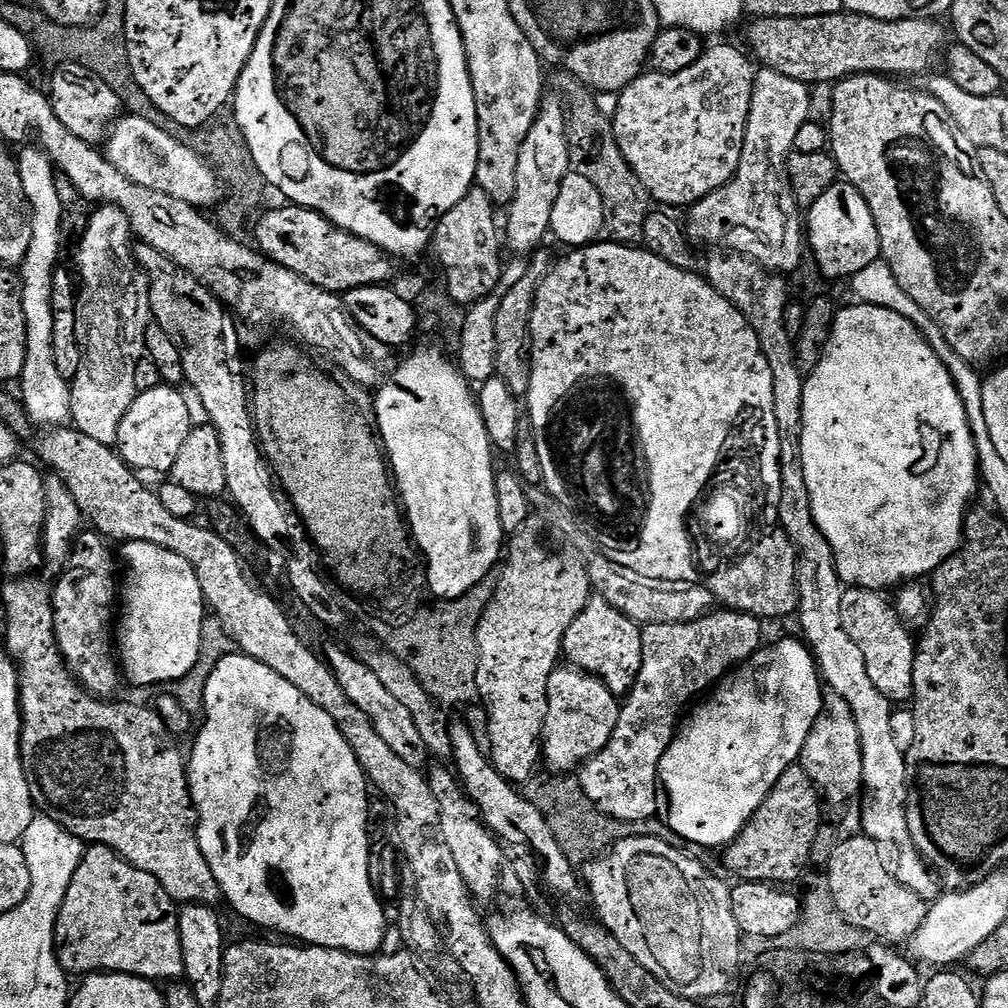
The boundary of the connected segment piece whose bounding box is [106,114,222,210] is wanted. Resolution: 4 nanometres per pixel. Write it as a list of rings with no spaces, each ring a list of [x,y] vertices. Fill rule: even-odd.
[[[128,114],[111,125],[106,155],[110,163],[118,166],[126,178],[130,178],[130,182],[158,190],[158,194],[170,194],[170,198],[178,198],[201,210],[208,210],[212,203],[213,207],[221,199],[222,185],[217,179],[216,170],[203,155],[185,141],[175,140],[158,129],[154,122],[146,122],[146,118]]]

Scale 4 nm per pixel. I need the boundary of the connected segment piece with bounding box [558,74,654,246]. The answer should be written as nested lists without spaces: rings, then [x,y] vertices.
[[[567,74],[561,77],[558,92],[563,99],[568,121],[568,162],[571,171],[582,174],[582,178],[589,182],[594,182],[598,194],[602,194],[604,219],[607,231],[612,231],[611,239],[618,244],[639,245],[644,238],[646,218],[654,210],[653,201],[629,162],[623,157],[609,113],[604,113],[596,105],[597,97],[592,89]]]

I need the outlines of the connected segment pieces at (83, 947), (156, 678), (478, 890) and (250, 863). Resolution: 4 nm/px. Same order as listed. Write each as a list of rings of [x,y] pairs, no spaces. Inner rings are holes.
[[[105,844],[85,847],[82,862],[74,872],[74,878],[70,878],[70,890],[66,890],[66,898],[56,919],[56,956],[65,972],[73,977],[121,972],[153,982],[179,981],[184,975],[184,958],[177,901],[170,898],[154,874],[138,870],[138,866],[126,862],[113,848],[107,848]]]
[[[130,540],[123,548],[124,564],[128,567],[128,577],[122,580],[122,607],[118,612],[118,660],[123,675],[127,683],[129,680],[140,688],[148,688],[151,684],[171,685],[180,681],[198,662],[200,639],[206,631],[206,605],[200,580],[186,558],[162,546]]]
[[[451,767],[436,768],[427,773],[428,785],[440,803],[440,829],[444,841],[450,846],[458,870],[477,901],[492,900],[501,892],[504,896],[516,896],[520,892],[520,876],[504,853],[505,845],[494,835],[491,828],[480,819],[480,812],[472,803],[457,773]]]
[[[233,654],[222,658],[214,666],[214,674],[206,682],[202,717],[204,725],[196,736],[196,745],[192,756],[187,757],[188,789],[192,795],[192,805],[196,808],[196,819],[200,833],[200,849],[220,884],[223,899],[244,920],[257,924],[260,928],[269,928],[272,932],[281,932],[281,937],[303,942],[313,948],[333,948],[343,952],[353,952],[359,956],[371,956],[379,953],[384,944],[384,908],[385,905],[376,897],[372,885],[372,854],[374,845],[368,841],[368,820],[370,824],[370,785],[365,776],[350,742],[338,730],[336,723],[310,698],[290,686],[282,674],[274,674],[263,666],[253,667],[253,660],[243,654]],[[253,667],[253,672],[240,672],[240,668]]]

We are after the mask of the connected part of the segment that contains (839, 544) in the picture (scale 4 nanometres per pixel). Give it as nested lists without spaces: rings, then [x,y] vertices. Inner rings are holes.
[[[852,302],[849,308],[841,307],[837,311],[824,356],[816,369],[807,373],[804,382],[800,457],[802,474],[806,474],[806,490],[810,490],[810,510],[814,510],[814,522],[818,530],[822,530],[826,542],[830,542],[836,569],[845,585],[873,590],[895,589],[905,582],[924,578],[920,576],[927,577],[941,568],[960,548],[964,539],[964,521],[970,511],[968,503],[975,498],[976,487],[979,489],[982,484],[980,463],[976,461],[976,440],[972,437],[966,406],[962,406],[954,378],[950,378],[950,370],[942,366],[942,358],[934,354],[923,334],[909,320],[902,318],[902,314],[859,302]]]

